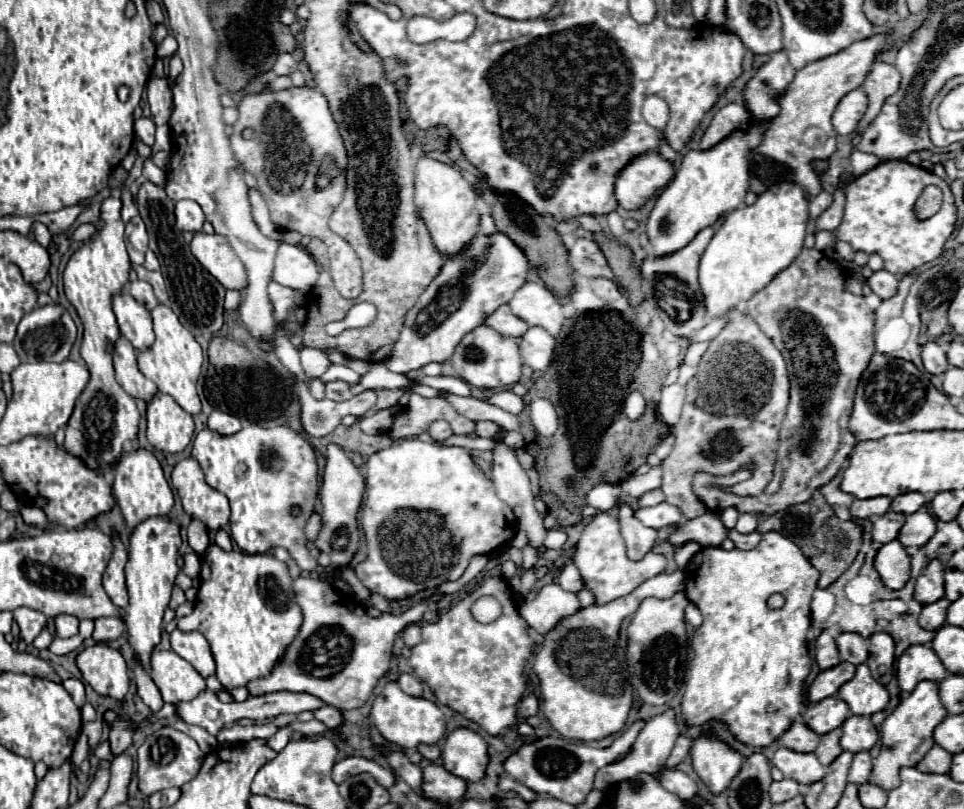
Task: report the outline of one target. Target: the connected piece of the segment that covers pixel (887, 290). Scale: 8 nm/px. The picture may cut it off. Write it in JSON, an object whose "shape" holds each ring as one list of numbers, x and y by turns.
{"shape":[[877,271,867,279,867,283,875,295,879,295,881,299,889,299,897,293,899,279,889,271]]}

